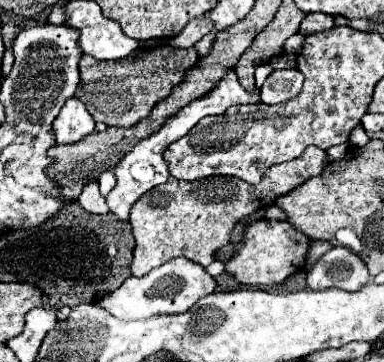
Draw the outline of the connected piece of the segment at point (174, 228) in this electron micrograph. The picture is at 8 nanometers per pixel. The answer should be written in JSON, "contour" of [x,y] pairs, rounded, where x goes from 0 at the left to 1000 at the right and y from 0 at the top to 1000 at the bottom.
{"contour":[[[805,403],[779,436],[706,459],[669,514],[602,486],[549,486],[508,503],[440,492],[430,508],[372,536],[341,575],[336,619],[357,669],[341,757],[378,762],[398,740],[461,707],[508,718],[523,735],[544,735],[565,696],[602,669],[602,641],[617,613],[674,575],[716,564],[721,547],[753,536],[799,492],[836,481],[852,448],[852,420],[831,414],[826,403]]]}

